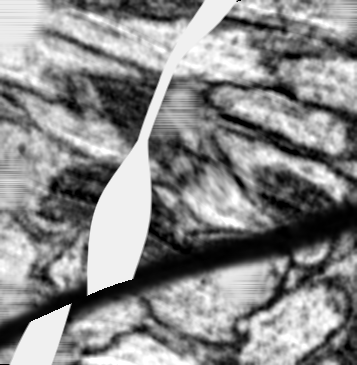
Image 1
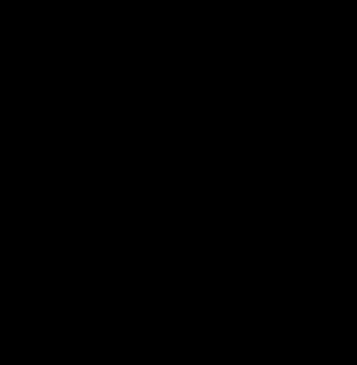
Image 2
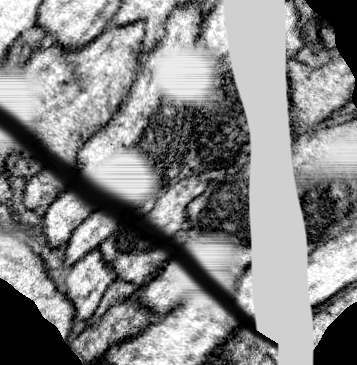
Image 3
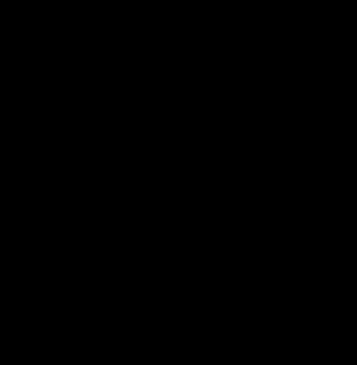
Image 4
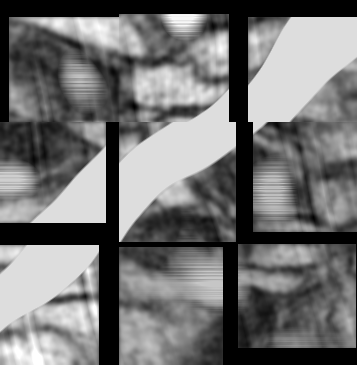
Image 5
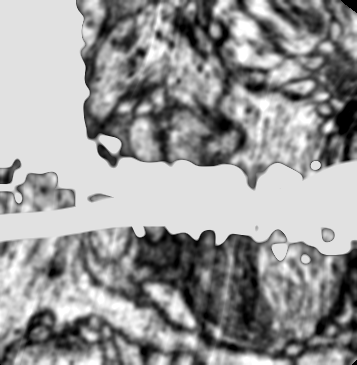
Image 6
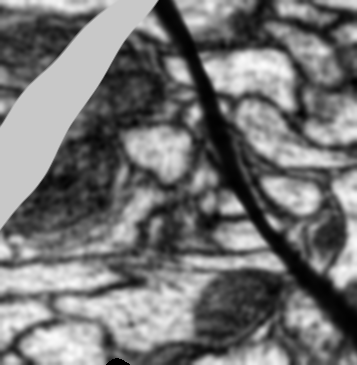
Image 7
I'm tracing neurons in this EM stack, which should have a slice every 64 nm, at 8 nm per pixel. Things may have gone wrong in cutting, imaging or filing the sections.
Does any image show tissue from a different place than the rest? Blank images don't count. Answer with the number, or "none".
6

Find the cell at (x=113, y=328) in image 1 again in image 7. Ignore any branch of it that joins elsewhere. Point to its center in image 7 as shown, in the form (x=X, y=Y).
(x=74, y=346)

